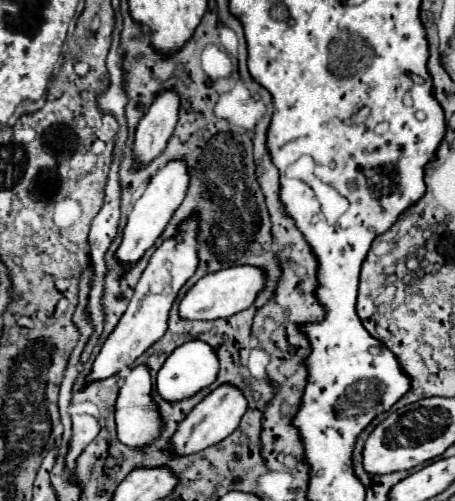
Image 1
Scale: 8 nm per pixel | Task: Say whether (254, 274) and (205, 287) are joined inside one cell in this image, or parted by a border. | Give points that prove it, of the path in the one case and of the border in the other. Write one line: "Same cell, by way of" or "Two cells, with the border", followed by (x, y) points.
Same cell, by way of (220, 285)

